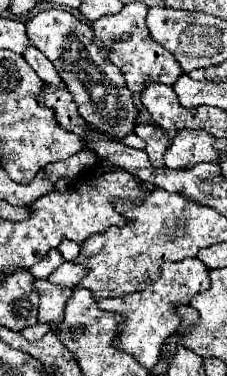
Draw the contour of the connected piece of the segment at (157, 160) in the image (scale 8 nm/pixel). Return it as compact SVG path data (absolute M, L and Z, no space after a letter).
M138 124L136 134L144 138L146 142L146 154L150 158L150 164L156 168L164 166L164 154L170 146L168 134L160 126L154 126L154 124Z

